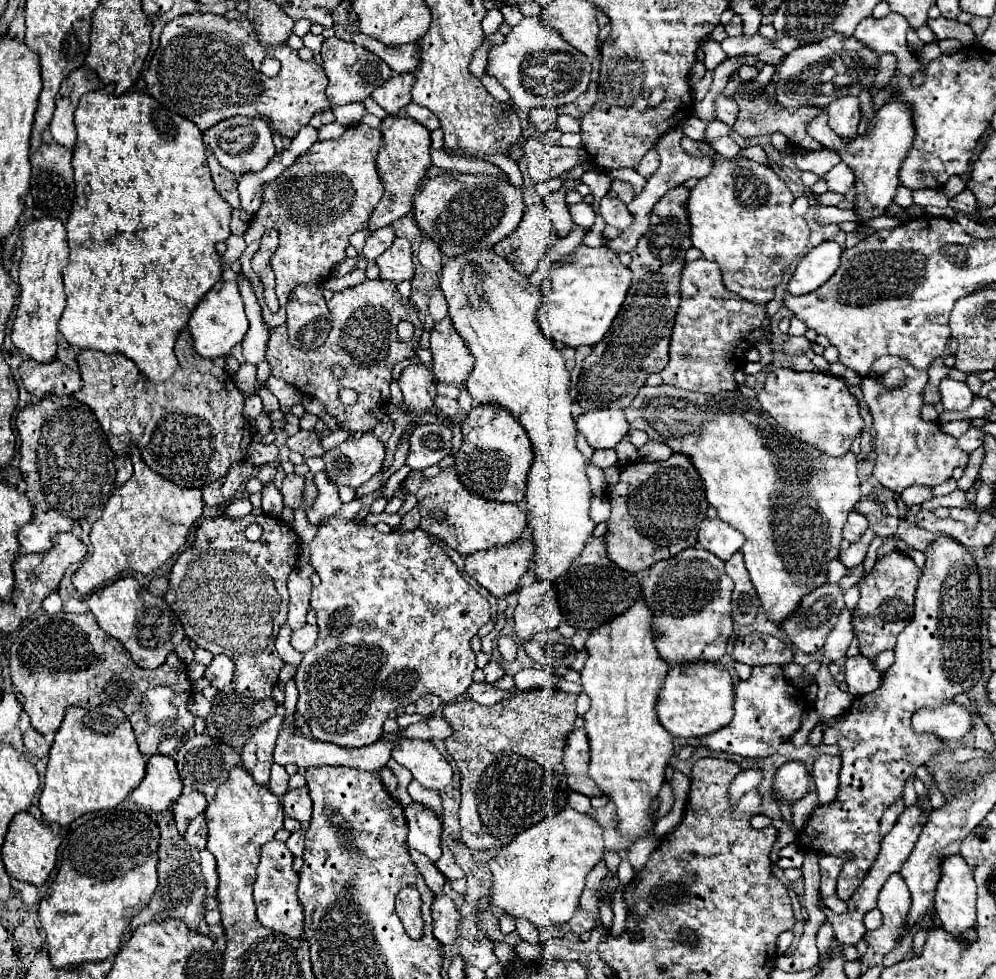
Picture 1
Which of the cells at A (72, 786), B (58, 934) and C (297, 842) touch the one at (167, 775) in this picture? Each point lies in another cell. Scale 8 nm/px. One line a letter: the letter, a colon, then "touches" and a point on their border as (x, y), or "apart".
A: touches (141, 779)
B: touches (145, 810)
C: apart

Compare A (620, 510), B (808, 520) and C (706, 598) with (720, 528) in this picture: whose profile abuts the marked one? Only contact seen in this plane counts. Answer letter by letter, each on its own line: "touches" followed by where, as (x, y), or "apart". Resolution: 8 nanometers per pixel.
A: touches (698, 528)
B: touches (734, 529)
C: touches (708, 551)

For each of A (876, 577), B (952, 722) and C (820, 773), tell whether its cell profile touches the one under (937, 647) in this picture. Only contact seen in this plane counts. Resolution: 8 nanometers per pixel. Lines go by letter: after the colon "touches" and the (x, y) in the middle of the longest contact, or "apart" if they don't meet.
A: touches (913, 609)
B: touches (925, 733)
C: touches (838, 784)

